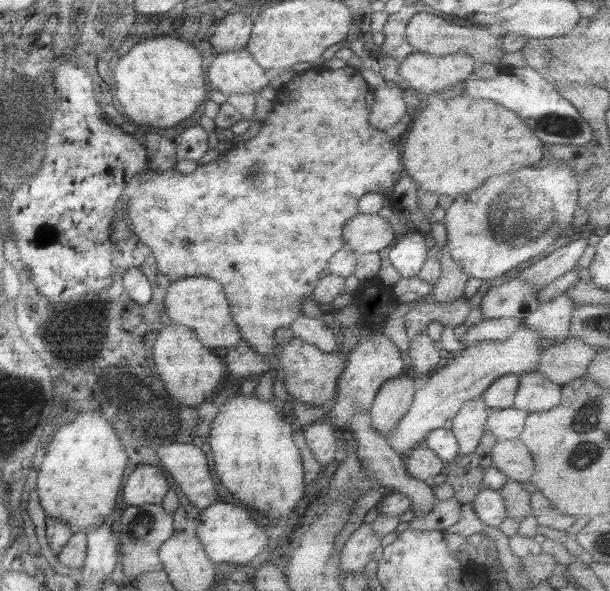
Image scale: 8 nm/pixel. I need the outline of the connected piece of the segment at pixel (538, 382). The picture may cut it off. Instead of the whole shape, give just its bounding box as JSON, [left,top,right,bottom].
[511,371,561,411]

